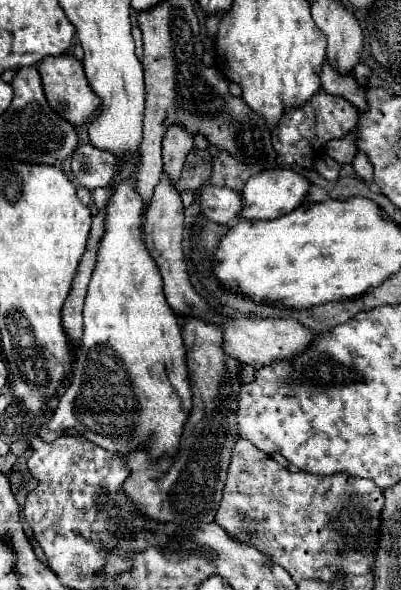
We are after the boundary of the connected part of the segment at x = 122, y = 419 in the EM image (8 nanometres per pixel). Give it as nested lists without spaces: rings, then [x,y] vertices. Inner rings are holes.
[[[133,177],[119,179],[111,187],[111,199],[105,207],[105,231],[97,249],[97,263],[87,287],[83,317],[83,339],[73,365],[73,375],[51,419],[39,427],[43,441],[53,441],[67,429],[75,429],[95,445],[113,451],[127,453],[135,445],[143,445],[147,433],[155,433],[155,449],[175,449],[179,445],[179,433],[183,421],[191,411],[191,389],[185,365],[185,347],[181,339],[179,319],[167,305],[163,295],[163,281],[159,269],[145,245],[145,203],[137,193]]]

